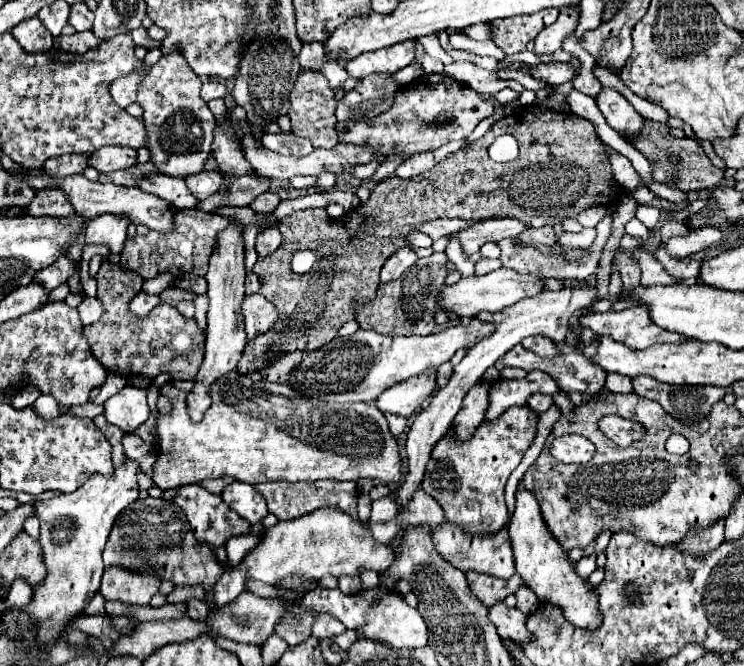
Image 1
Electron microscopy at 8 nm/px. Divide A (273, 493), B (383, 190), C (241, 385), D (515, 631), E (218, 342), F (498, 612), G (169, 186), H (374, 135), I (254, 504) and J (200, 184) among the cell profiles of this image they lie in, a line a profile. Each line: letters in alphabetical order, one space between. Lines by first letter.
A
B
C
D F
E
G
H
I
J

